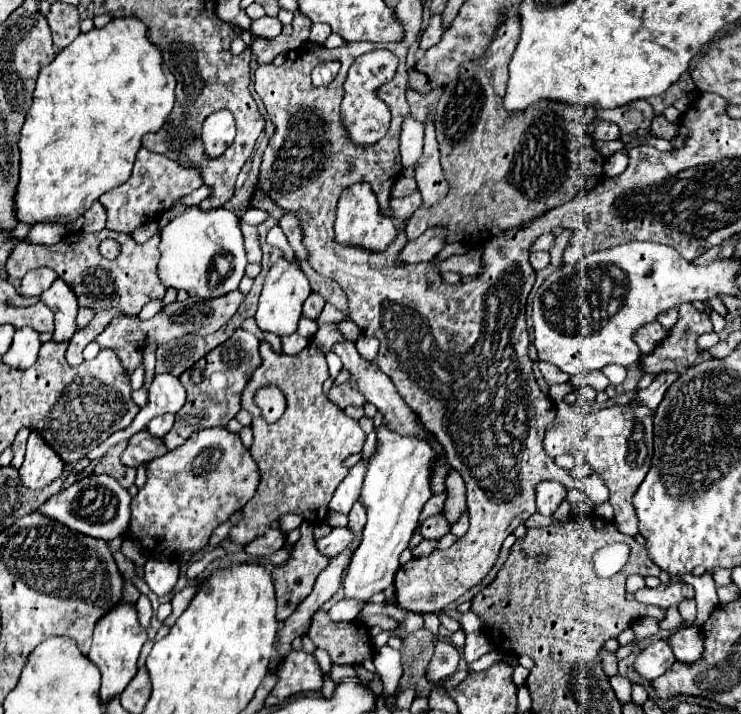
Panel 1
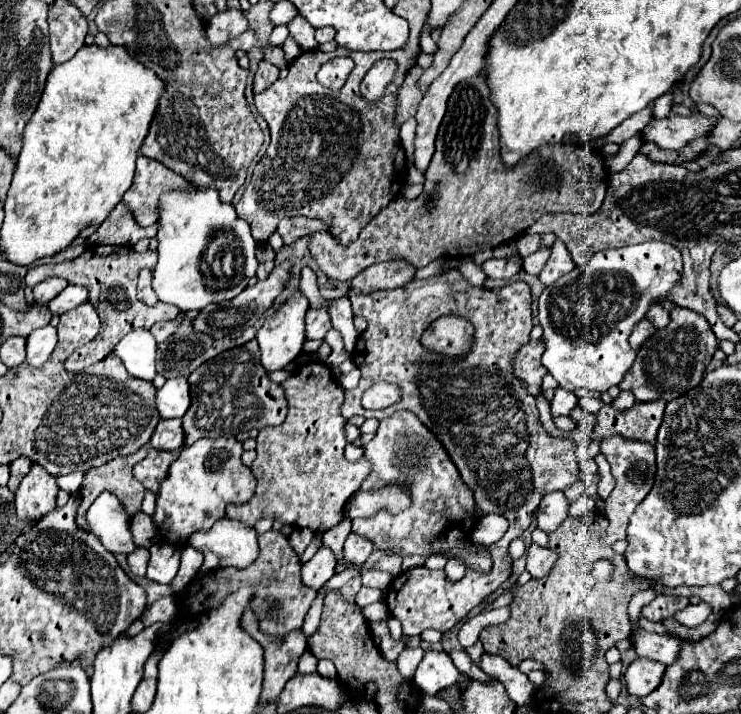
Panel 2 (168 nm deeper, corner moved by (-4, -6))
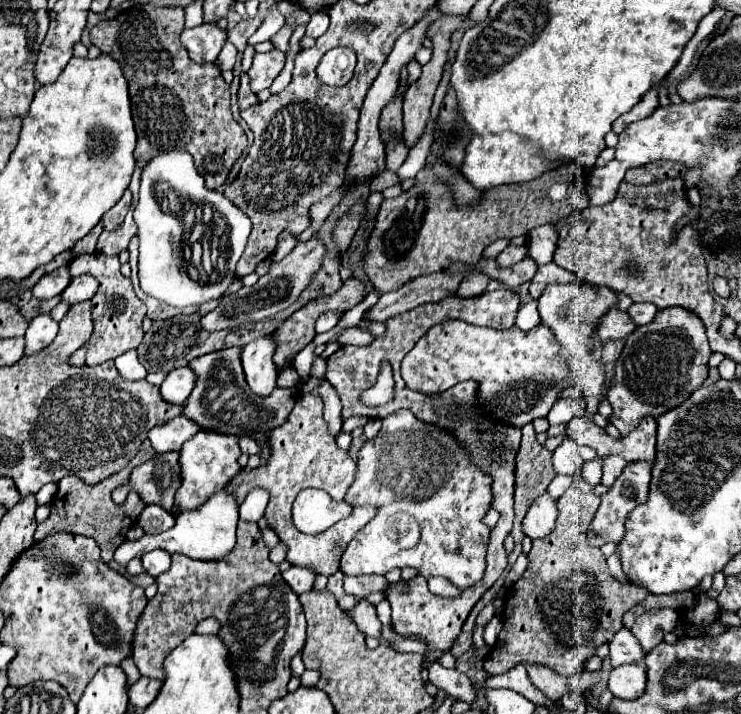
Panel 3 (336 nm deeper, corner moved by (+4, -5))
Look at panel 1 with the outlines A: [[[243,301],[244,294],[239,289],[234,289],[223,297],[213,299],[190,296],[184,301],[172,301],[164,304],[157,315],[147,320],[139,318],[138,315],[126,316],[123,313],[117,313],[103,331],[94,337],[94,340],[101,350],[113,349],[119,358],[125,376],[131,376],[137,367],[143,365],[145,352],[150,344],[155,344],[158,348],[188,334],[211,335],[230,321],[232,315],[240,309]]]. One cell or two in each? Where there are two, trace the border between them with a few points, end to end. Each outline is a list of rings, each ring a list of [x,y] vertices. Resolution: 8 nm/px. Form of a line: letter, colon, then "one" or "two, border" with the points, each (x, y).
A: one

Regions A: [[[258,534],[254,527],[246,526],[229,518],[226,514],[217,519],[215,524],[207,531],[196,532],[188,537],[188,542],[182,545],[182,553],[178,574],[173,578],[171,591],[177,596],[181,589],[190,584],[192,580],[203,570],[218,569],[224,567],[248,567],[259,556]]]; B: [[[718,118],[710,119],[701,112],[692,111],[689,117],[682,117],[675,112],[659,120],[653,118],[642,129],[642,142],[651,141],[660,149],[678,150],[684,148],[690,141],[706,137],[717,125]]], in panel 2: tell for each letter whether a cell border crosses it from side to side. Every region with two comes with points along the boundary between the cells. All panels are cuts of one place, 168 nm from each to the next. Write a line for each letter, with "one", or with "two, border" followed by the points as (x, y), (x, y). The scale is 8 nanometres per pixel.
A: two, border (185, 545), (196, 549), (201, 554), (203, 557), (203, 568)
B: one

